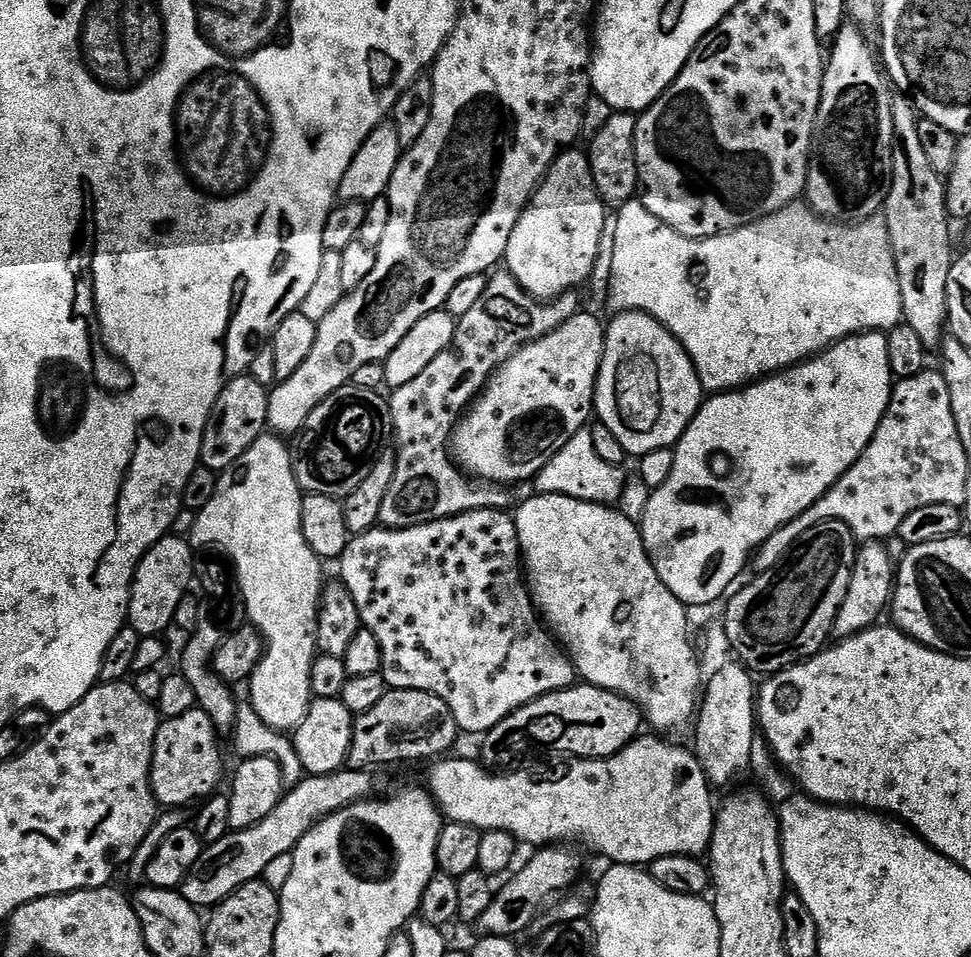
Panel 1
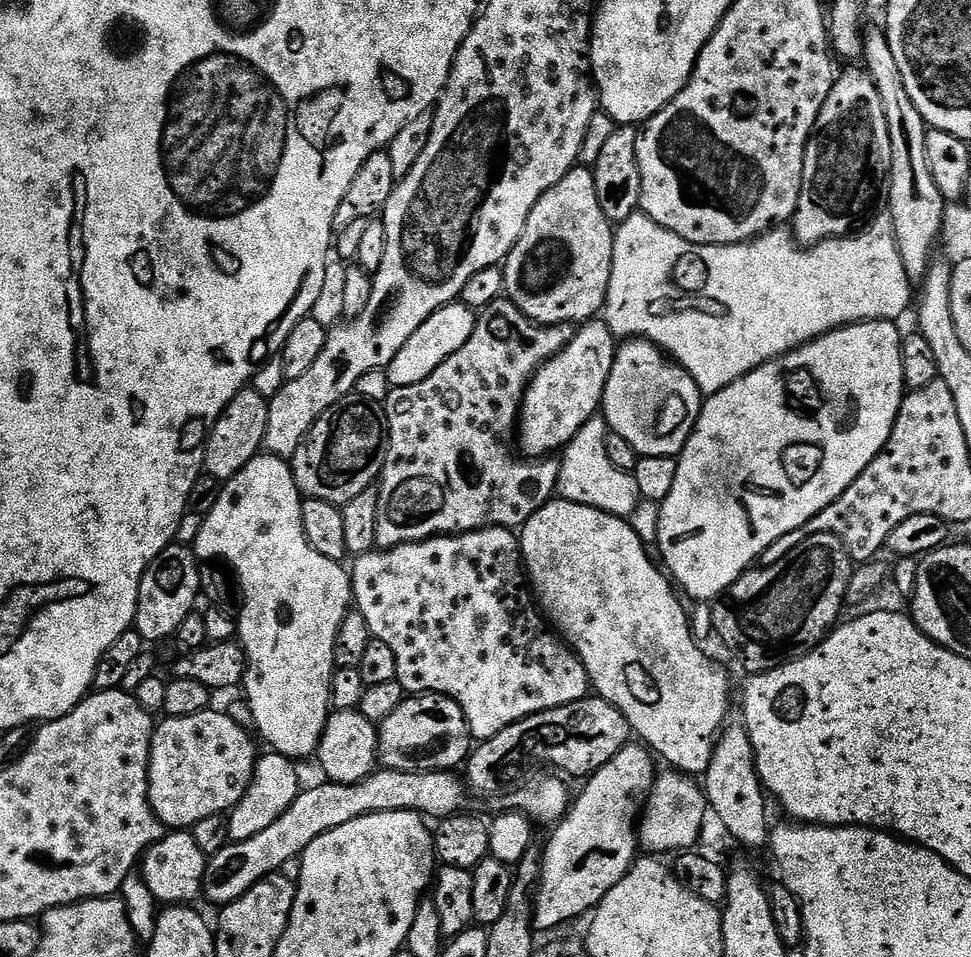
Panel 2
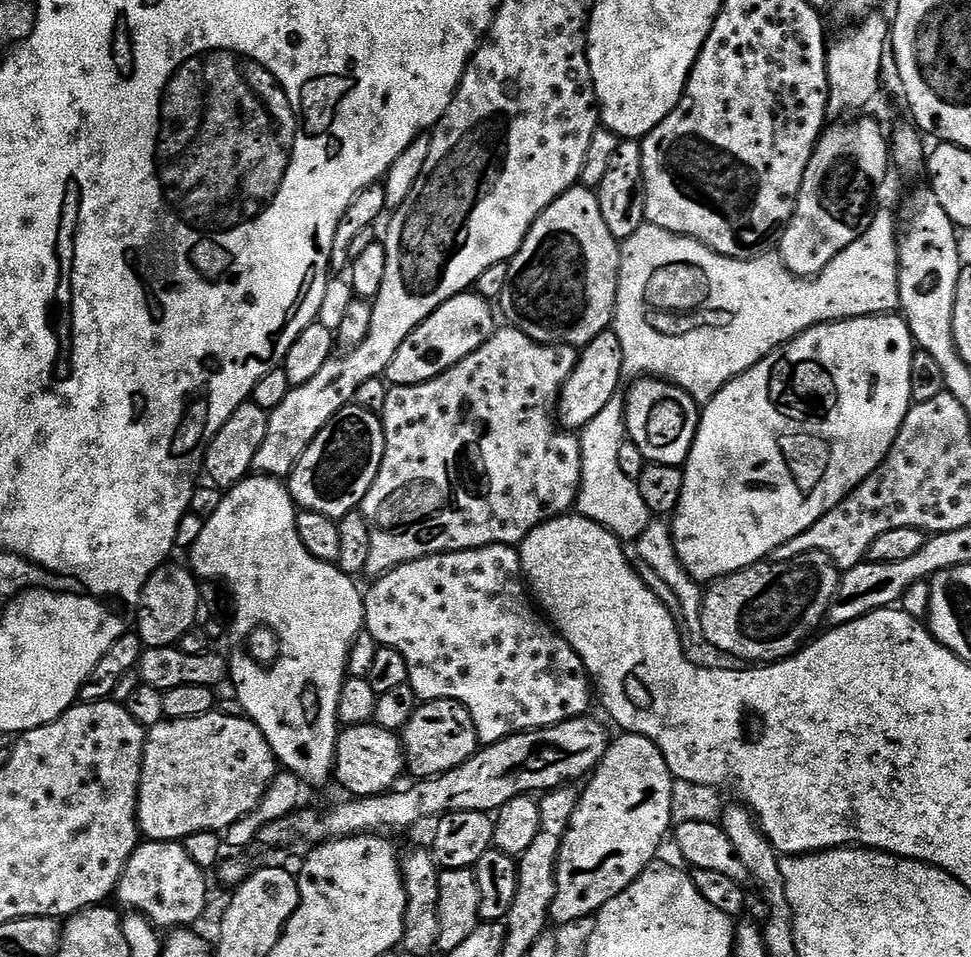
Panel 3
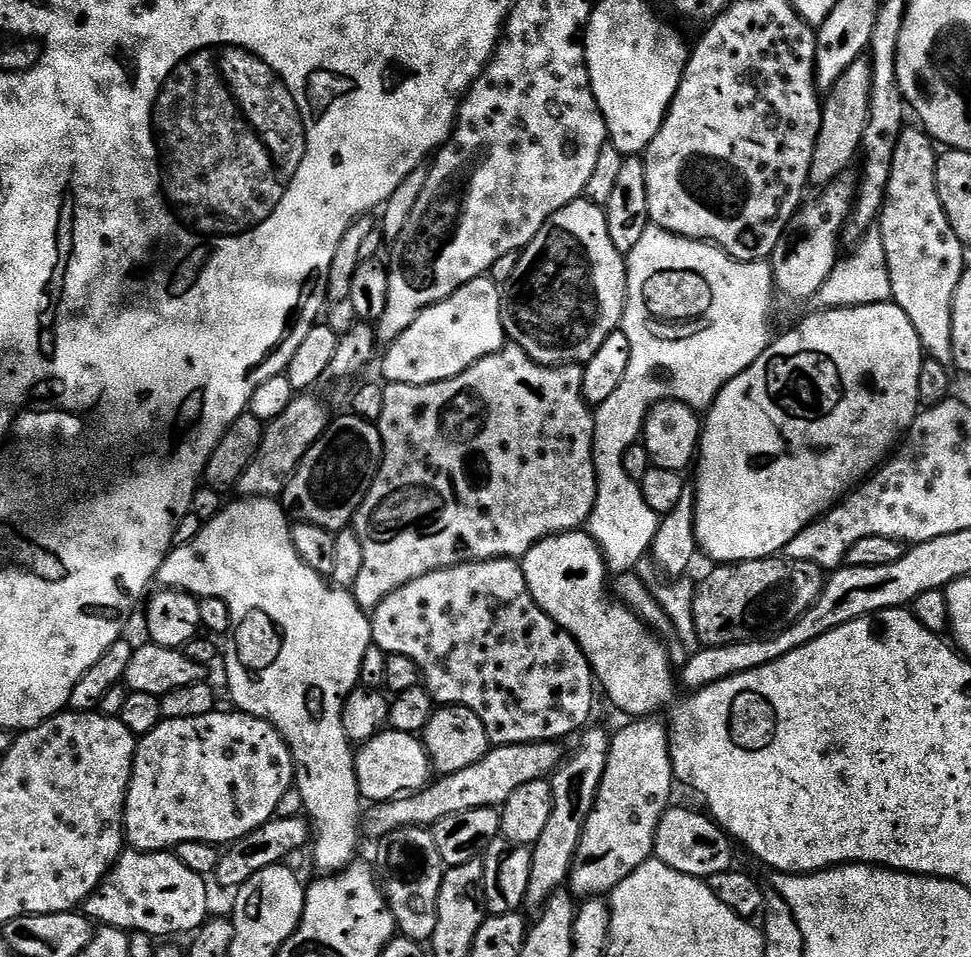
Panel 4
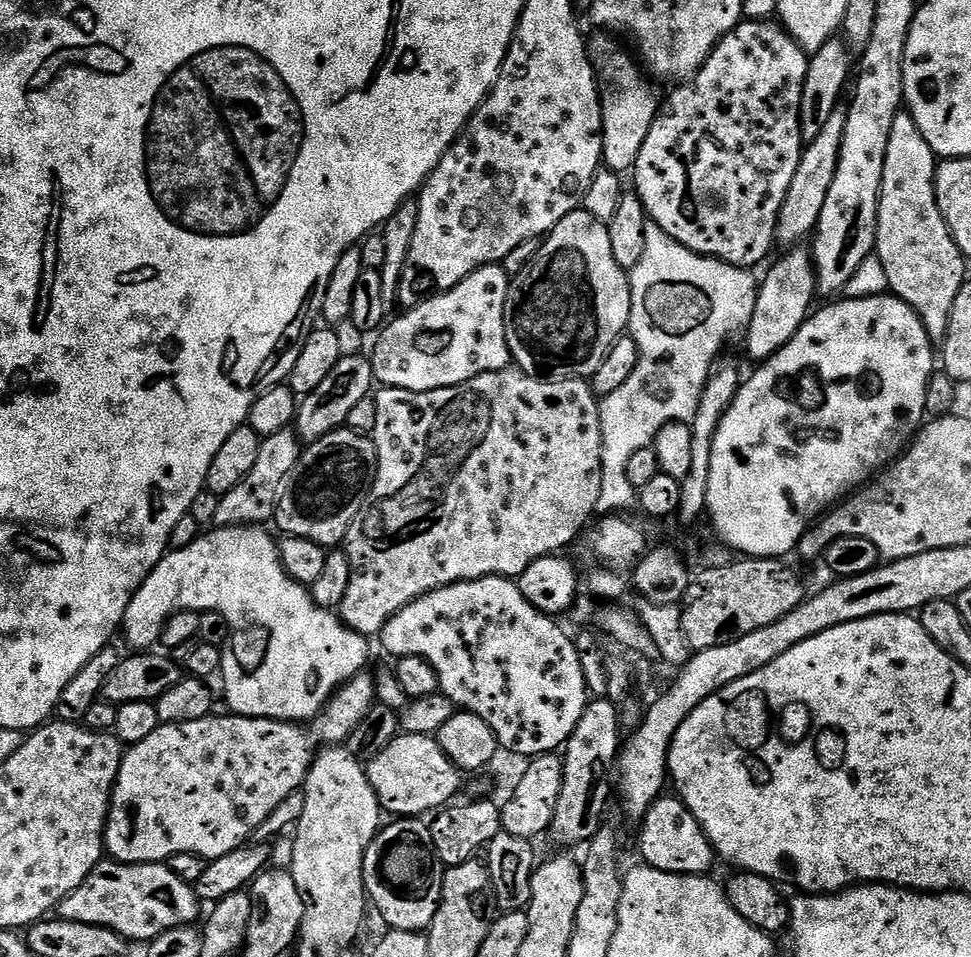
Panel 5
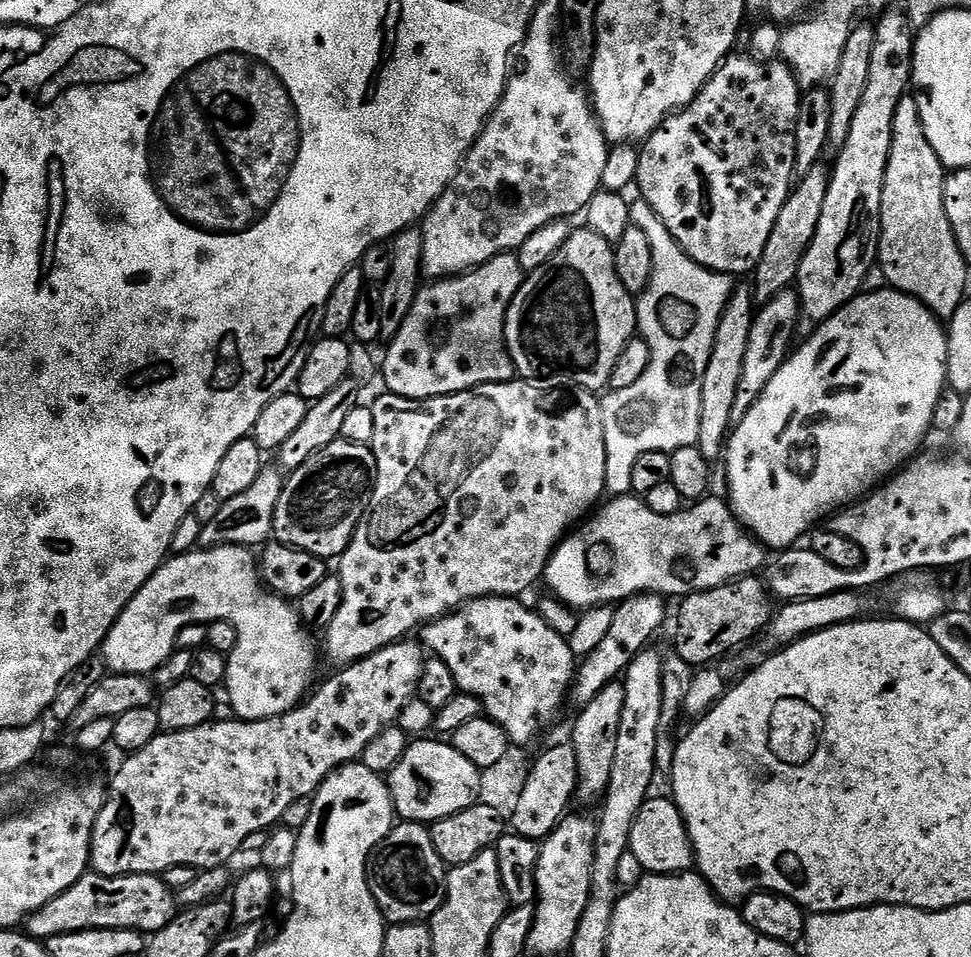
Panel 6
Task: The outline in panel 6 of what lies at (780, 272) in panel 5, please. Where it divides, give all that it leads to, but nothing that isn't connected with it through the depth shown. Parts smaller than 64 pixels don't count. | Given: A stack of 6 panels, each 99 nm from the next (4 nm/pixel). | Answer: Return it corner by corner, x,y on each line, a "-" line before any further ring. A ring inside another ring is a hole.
792,290
779,292
769,304
763,305
755,313
755,320
746,347
745,362
742,364
742,376
738,381
737,397
734,400
733,421
744,417
746,410
750,410
750,406
758,400
762,390
766,390
766,382
770,382
770,378
774,378
774,374
778,374
778,370
789,355
788,343
791,342
792,335
797,335
801,319
800,298

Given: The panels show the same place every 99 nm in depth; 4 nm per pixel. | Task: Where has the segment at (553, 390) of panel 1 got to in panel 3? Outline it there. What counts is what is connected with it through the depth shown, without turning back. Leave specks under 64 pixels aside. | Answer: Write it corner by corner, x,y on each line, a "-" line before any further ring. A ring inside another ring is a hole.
609,330
598,334
594,342
585,344
576,361
576,368
566,378
560,391
558,420
565,429
585,428
590,418
595,418
606,406
606,402
617,399
620,380
624,376
622,342
618,342
615,331

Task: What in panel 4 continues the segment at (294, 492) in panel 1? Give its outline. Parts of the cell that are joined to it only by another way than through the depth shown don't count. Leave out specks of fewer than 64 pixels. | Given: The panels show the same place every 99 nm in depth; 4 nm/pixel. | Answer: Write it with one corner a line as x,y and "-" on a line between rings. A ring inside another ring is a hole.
245,496
236,498
233,504
225,503
213,520
207,521
201,527
200,532
189,544
178,544
168,553
168,557
162,562
158,570
156,580
164,588
176,588
180,592
188,592
197,598
222,598
230,610
232,619
231,639
236,639
236,652
228,656
228,690
227,695
236,704
237,709
247,712
250,716
257,716
270,721
282,734
282,738
288,744
292,752
292,761
296,767
294,781
295,791
302,794
304,799
304,812
311,821
310,828
314,835
310,840
310,853
312,860
324,874
339,874
357,859
356,843
362,840
362,797
358,778
356,777
356,758
354,746
346,738
346,730
342,730
342,710
346,698
360,684
360,671
362,670
362,658
366,658
366,650
372,642
372,621
369,613
358,606
351,591
333,586
325,577
320,576
302,558
298,558
298,550
294,550
292,541
292,524
290,517
284,510
284,505
279,499
271,496

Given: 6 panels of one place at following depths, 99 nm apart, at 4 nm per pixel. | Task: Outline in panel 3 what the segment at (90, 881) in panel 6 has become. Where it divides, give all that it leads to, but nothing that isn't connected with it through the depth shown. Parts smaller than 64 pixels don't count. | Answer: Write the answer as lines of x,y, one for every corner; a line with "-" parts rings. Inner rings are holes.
148,840
137,843
134,854
126,862
115,895
125,909
141,912
160,930
175,930
195,925
195,920
208,904
208,880
205,869
199,868
186,854
183,843
174,840

